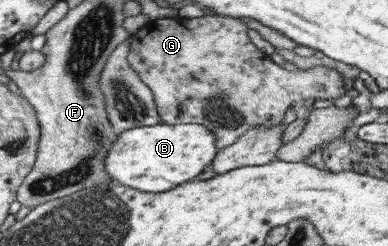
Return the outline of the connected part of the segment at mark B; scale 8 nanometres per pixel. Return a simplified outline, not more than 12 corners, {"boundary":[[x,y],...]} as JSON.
{"boundary":[[206,125],[119,133],[104,158],[115,183],[162,193],[219,153]]}

